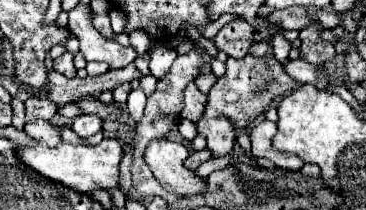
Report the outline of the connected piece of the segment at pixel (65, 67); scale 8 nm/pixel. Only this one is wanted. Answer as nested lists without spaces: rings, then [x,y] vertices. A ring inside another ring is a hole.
[[[64,52],[58,60],[54,60],[54,68],[64,74],[66,78],[72,78],[76,76],[76,68],[74,68],[74,62],[72,62],[72,54],[70,52]]]

